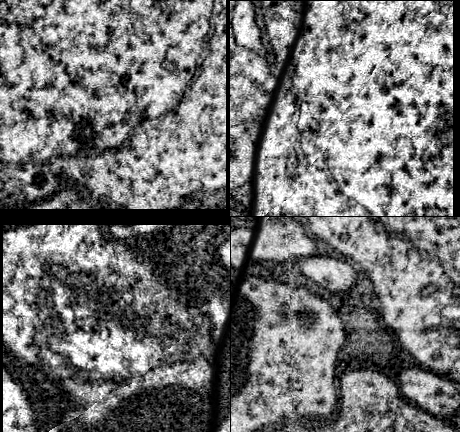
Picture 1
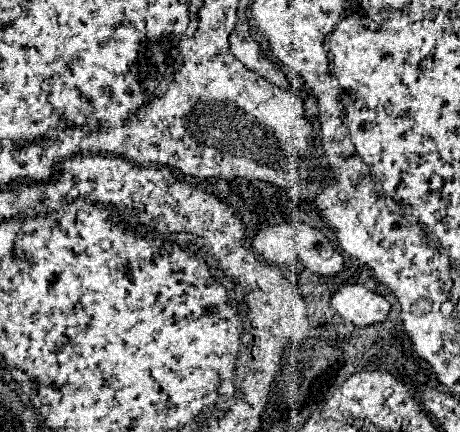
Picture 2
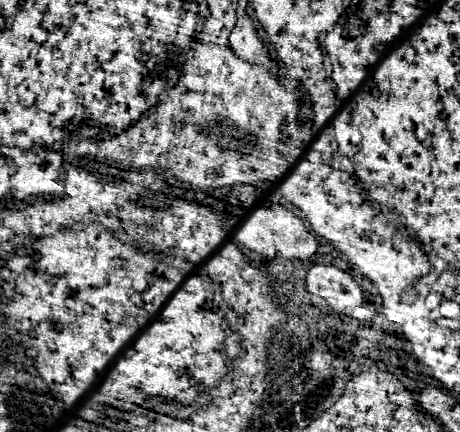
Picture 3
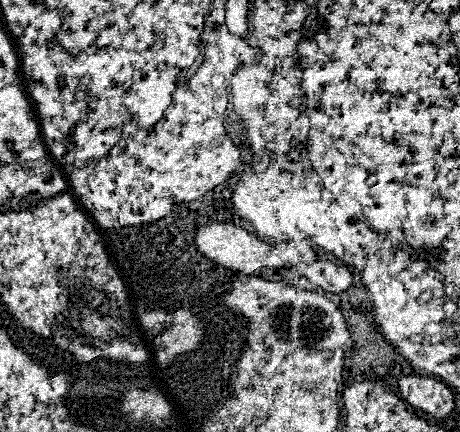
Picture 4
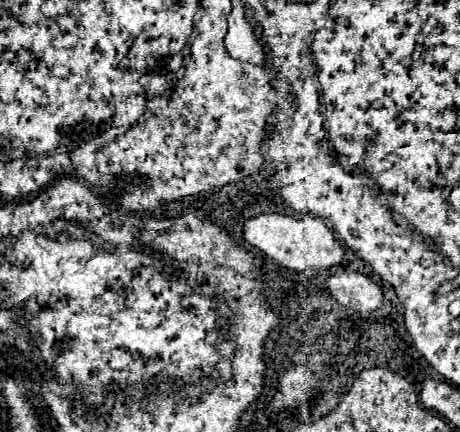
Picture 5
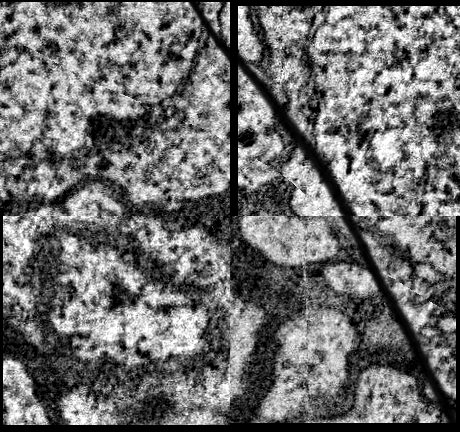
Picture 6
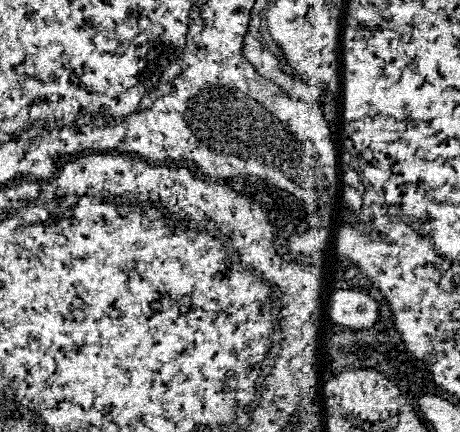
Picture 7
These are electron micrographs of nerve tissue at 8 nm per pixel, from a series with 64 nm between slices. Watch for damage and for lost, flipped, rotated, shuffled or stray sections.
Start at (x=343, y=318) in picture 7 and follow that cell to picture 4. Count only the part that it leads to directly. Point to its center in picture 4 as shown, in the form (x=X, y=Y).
(x=332, y=277)

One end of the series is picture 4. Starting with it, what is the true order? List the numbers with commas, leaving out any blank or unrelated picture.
4, 1, 6, 5, 3, 2, 7

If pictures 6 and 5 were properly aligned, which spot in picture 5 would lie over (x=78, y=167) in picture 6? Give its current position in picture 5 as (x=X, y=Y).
(x=50, y=169)

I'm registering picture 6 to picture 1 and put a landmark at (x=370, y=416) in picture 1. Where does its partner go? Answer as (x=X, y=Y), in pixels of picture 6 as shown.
(x=389, y=415)

